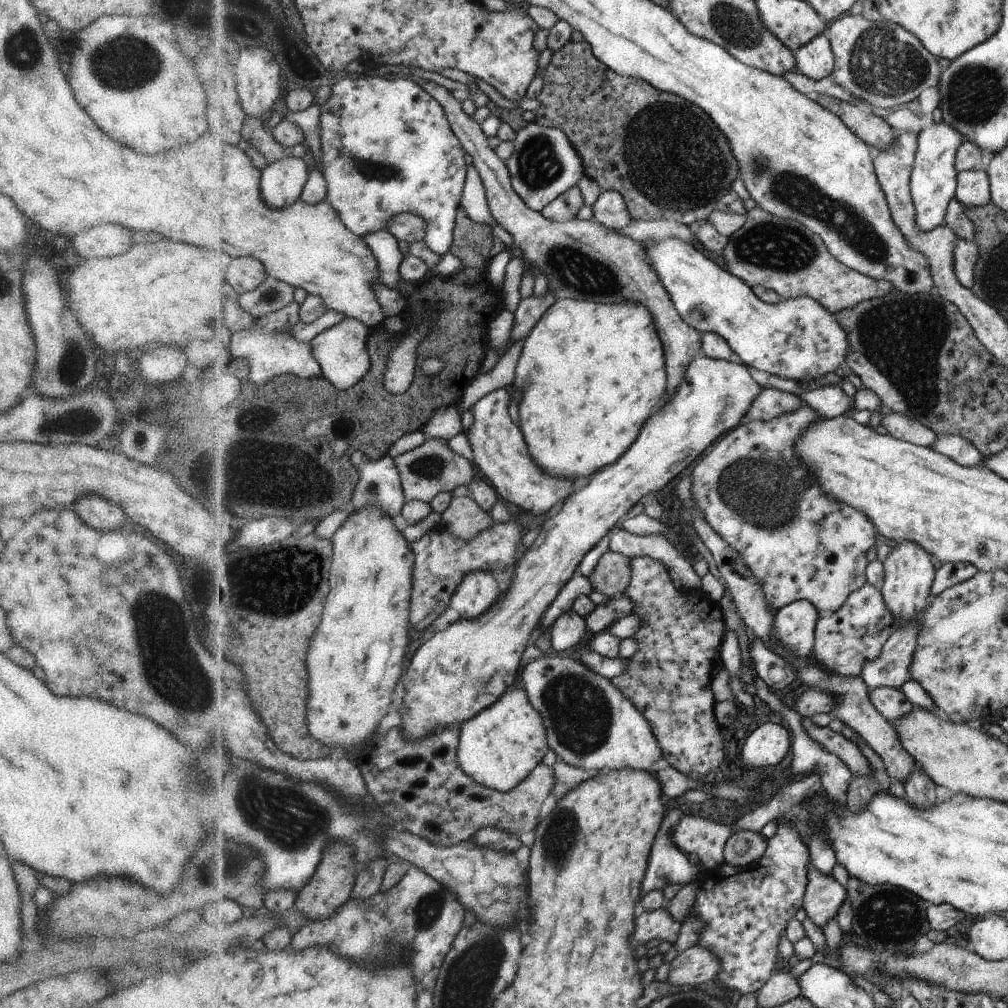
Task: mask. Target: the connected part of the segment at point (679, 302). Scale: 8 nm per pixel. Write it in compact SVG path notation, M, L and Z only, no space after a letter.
M662 238L659 242L646 243L642 250L680 317L698 333L715 333L726 340L735 359L746 367L751 366L769 375L775 374L800 383L804 376L811 379L833 372L838 365L844 366L845 355L849 353L845 331L833 318L834 315L812 298L782 299L774 305L764 303L740 278L722 270L700 250L696 250L692 243L688 244L680 238Z

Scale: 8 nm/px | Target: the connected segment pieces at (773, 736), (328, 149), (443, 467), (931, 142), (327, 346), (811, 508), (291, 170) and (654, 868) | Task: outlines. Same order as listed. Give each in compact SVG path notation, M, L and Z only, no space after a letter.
M764 722L746 740L742 758L748 766L764 768L780 764L790 752L792 734L776 722Z
M346 78L333 88L332 99L322 107L321 114L321 134L323 137L323 174L329 185L329 196L327 202L330 202L344 223L355 233L366 238L374 232L382 230L389 231L391 221L403 213L413 213L422 216L429 222L429 234L425 239L428 247L438 255L444 256L448 252L453 252L455 244L455 231L457 230L457 219L462 203L462 192L465 186L466 177L466 158L464 158L464 148L461 139L454 133L449 116L445 112L445 107L433 95L425 90L424 86L412 82L410 78Z
M431 439L422 446L396 458L397 468L402 476L405 496L408 500L422 500L430 503L440 492L451 494L458 486L467 486L474 477L472 464L462 454L454 452L448 442L441 439Z
M943 121L939 124L934 122L919 132L909 190L915 209L915 226L924 233L944 225L949 203L956 196L958 174L956 155L963 142L964 138Z
M352 317L340 325L330 328L326 333L320 334L312 342L324 377L337 388L344 391L357 388L373 370L373 357L368 348L370 334L370 327L363 321Z
M800 403L793 411L785 411L777 418L743 423L742 426L738 426L735 430L732 430L730 434L726 434L722 440L714 442L714 446L710 446L710 450L706 450L706 454L696 462L696 466L694 466L692 474L690 474L691 485L689 486L689 492L693 497L695 508L700 513L703 513L705 522L709 525L709 528L718 537L721 537L722 541L731 550L734 550L742 558L744 565L759 583L765 604L772 612L779 611L797 601L807 601L816 608L819 616L824 617L836 613L841 609L848 599L858 589L861 589L864 582L867 582L866 576L864 576L864 568L867 568L868 565L866 552L876 544L876 526L874 522L872 522L861 509L849 506L849 504L842 504L842 502L838 502L836 498L828 496L828 494L822 490L818 480L810 480L813 476L804 470L805 464L802 464L803 460L799 459L795 451L799 439L815 423L818 423L821 418L823 417L818 415L817 411L812 409L807 403Z
M286 158L269 165L261 181L266 204L277 210L294 207L302 199L310 175L304 158Z
M672 810L666 818L666 826L662 826L662 834L658 836L658 846L654 846L654 858L650 858L650 870L646 870L646 878L642 880L642 894L650 890L664 891L668 886L688 885L696 881L700 873L699 863L692 864L684 852L666 840L664 830L680 816L678 810Z

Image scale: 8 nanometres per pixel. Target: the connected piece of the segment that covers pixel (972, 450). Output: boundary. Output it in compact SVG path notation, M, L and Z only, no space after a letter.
M938 435L929 447L933 452L946 456L964 467L986 467L985 457L962 435Z

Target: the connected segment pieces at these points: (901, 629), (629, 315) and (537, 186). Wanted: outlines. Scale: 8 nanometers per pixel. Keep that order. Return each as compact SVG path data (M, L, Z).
M910 619L894 630L880 657L862 670L861 678L868 688L900 689L908 681L920 626L918 619Z
M556 299L532 328L528 337L523 340L521 356L515 366L515 378L512 385L522 392L522 402L520 402L520 412L518 412L520 424L518 426L521 434L524 434L526 449L531 460L535 464L538 464L538 460L540 460L542 472L546 472L550 476L566 476L566 478L586 478L586 476L594 474L598 468L604 468L604 466L616 462L628 450L628 446L636 440L638 430L642 428L644 420L652 414L654 406L660 402L660 398L666 390L666 378L668 378L668 372L664 372L662 344L660 344L657 331L654 329L653 319L643 307L631 303L614 306L575 299Z
M532 122L516 133L513 144L514 153L505 163L511 175L511 186L524 204L535 213L540 213L585 176L583 163L561 128L542 127Z

